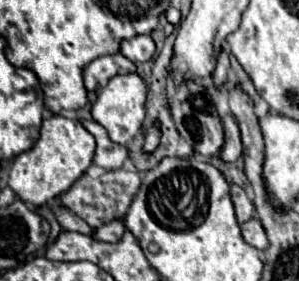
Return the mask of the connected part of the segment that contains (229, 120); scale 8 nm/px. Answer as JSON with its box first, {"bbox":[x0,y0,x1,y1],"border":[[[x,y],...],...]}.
{"bbox":[219,116,243,162],"border":[[[223,116],[221,122],[223,122],[223,130],[225,130],[225,144],[219,152],[219,156],[221,156],[223,162],[235,162],[243,154],[239,126],[237,126],[233,116]]]}

